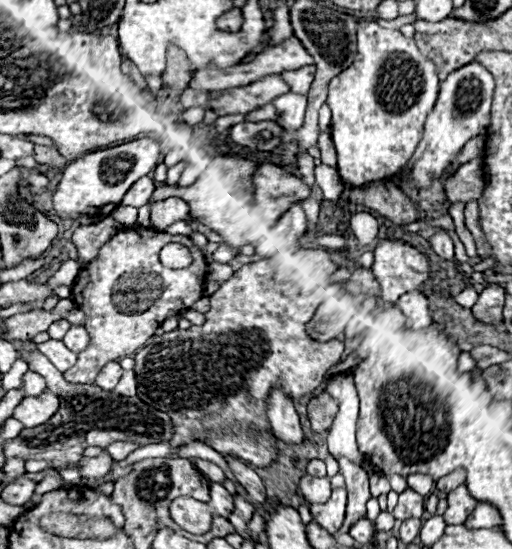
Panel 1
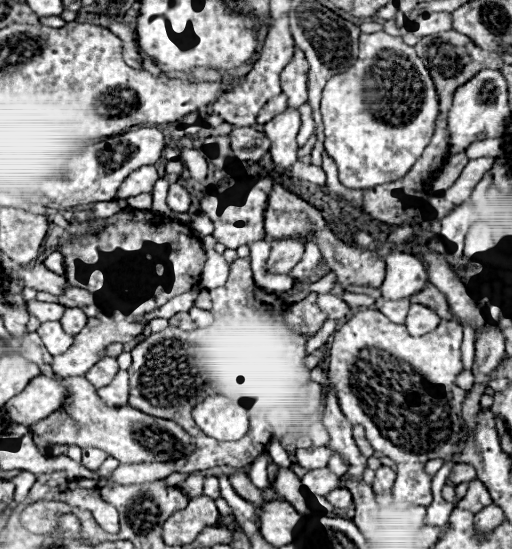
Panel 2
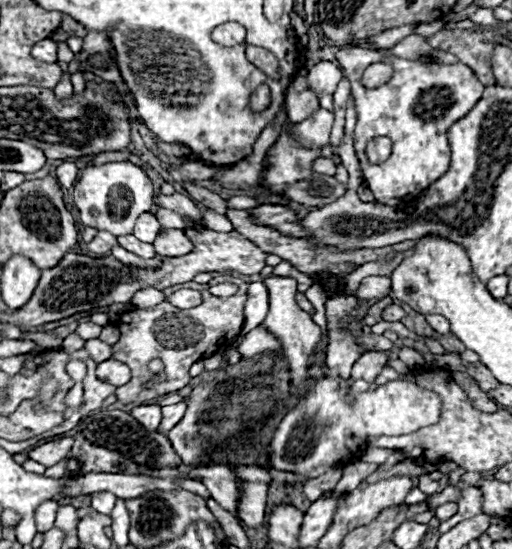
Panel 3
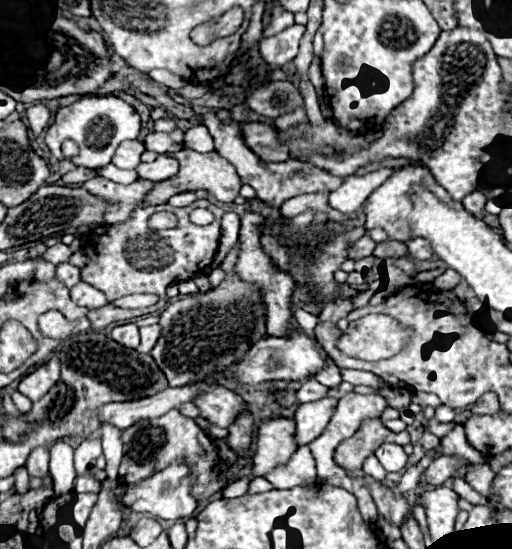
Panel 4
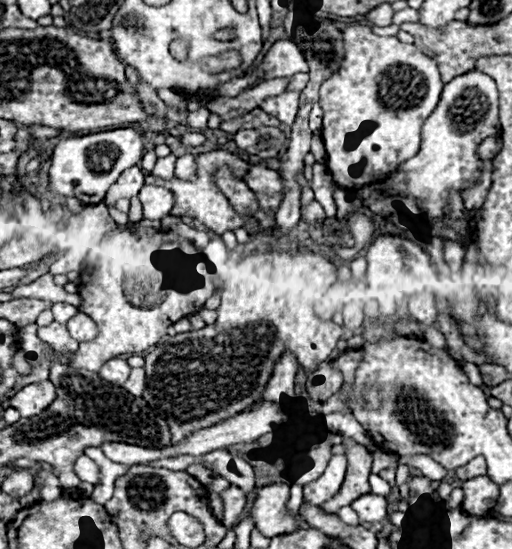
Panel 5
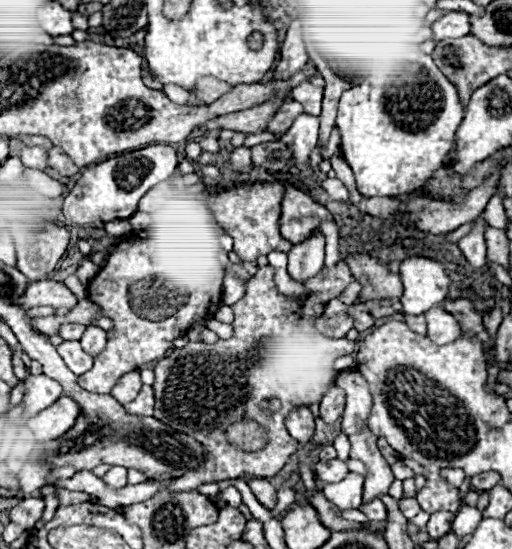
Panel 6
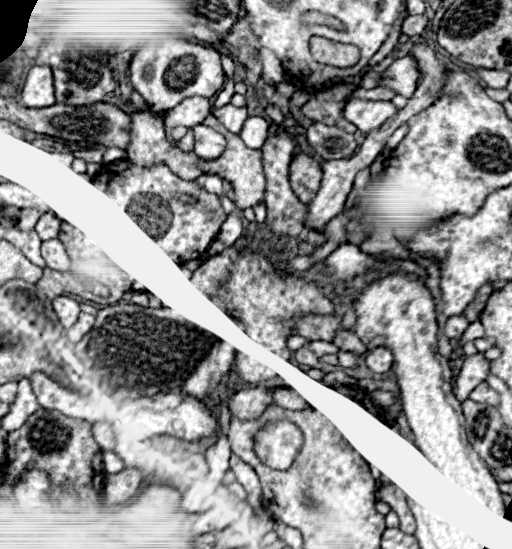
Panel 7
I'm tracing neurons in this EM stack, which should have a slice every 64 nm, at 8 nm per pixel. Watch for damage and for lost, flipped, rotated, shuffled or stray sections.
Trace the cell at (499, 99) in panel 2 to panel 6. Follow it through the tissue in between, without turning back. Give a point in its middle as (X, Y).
(493, 120)

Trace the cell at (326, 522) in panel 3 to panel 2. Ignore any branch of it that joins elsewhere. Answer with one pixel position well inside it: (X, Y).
(314, 458)

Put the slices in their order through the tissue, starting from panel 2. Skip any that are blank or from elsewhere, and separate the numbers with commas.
2, 6, 1, 5, 7, 4, 3

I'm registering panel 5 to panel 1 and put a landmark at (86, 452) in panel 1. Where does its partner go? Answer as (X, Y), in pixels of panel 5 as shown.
(84, 451)

